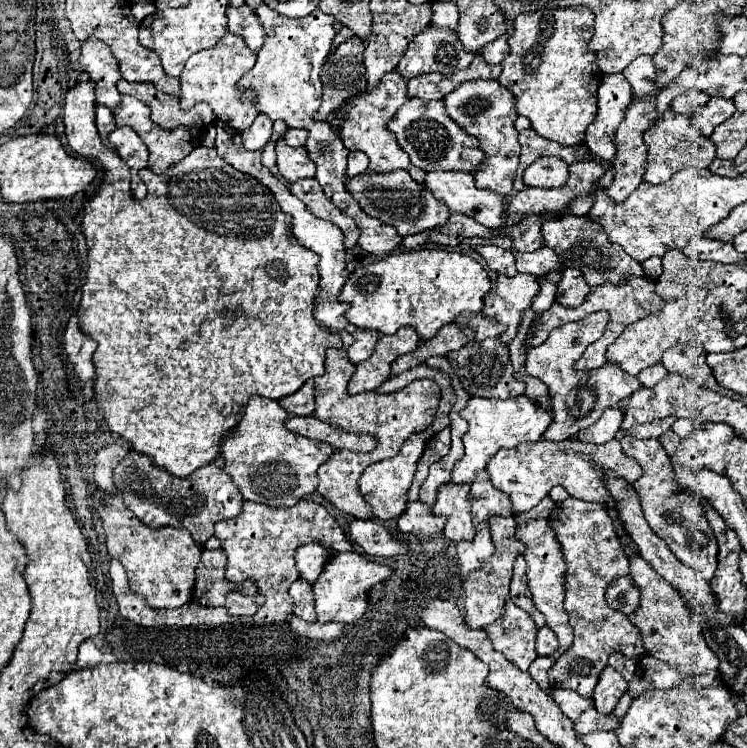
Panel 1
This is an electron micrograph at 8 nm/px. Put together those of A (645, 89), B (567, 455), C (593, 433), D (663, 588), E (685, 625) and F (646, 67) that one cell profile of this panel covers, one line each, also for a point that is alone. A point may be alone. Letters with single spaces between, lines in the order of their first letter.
A F
B
C
D E

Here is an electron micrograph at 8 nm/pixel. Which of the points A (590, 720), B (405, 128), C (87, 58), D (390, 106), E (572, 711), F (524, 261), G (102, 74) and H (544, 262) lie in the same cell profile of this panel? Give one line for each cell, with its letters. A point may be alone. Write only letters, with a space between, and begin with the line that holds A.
A
B
C G
D
E
F H

